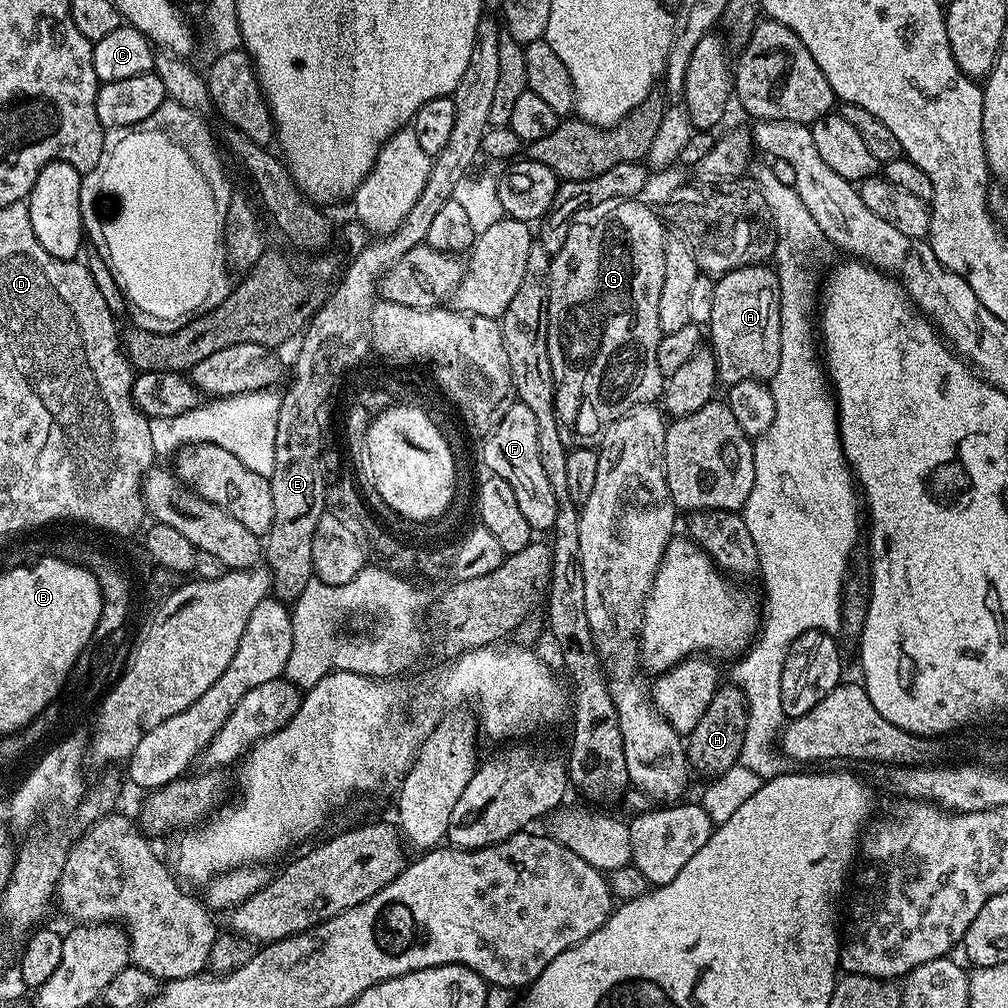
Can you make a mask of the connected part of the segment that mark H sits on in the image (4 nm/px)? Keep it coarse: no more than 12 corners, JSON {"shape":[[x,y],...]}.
{"shape":[[721,683],[686,736],[688,763],[705,778],[740,763],[748,703]]}

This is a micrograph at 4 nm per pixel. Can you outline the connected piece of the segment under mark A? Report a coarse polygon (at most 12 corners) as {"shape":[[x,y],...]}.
{"shape":[[748,264],[715,281],[706,340],[721,385],[771,381],[780,277]]}

